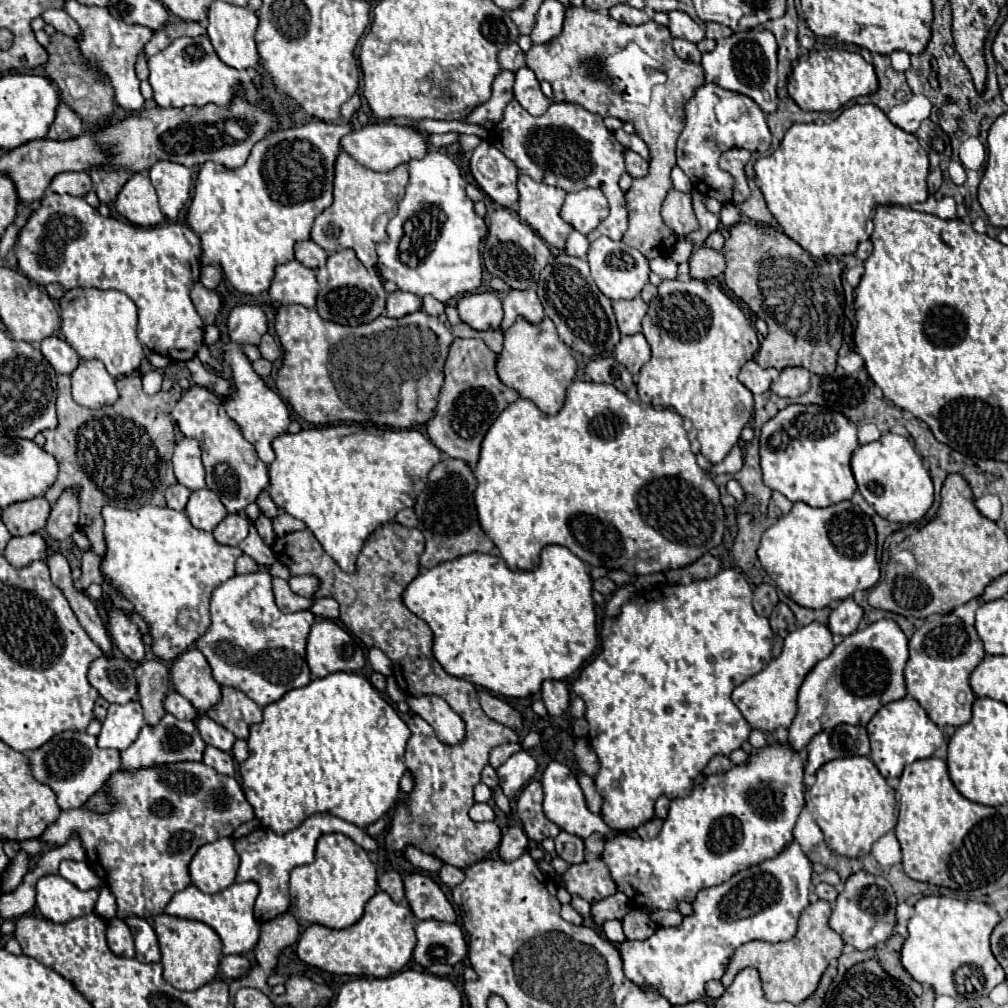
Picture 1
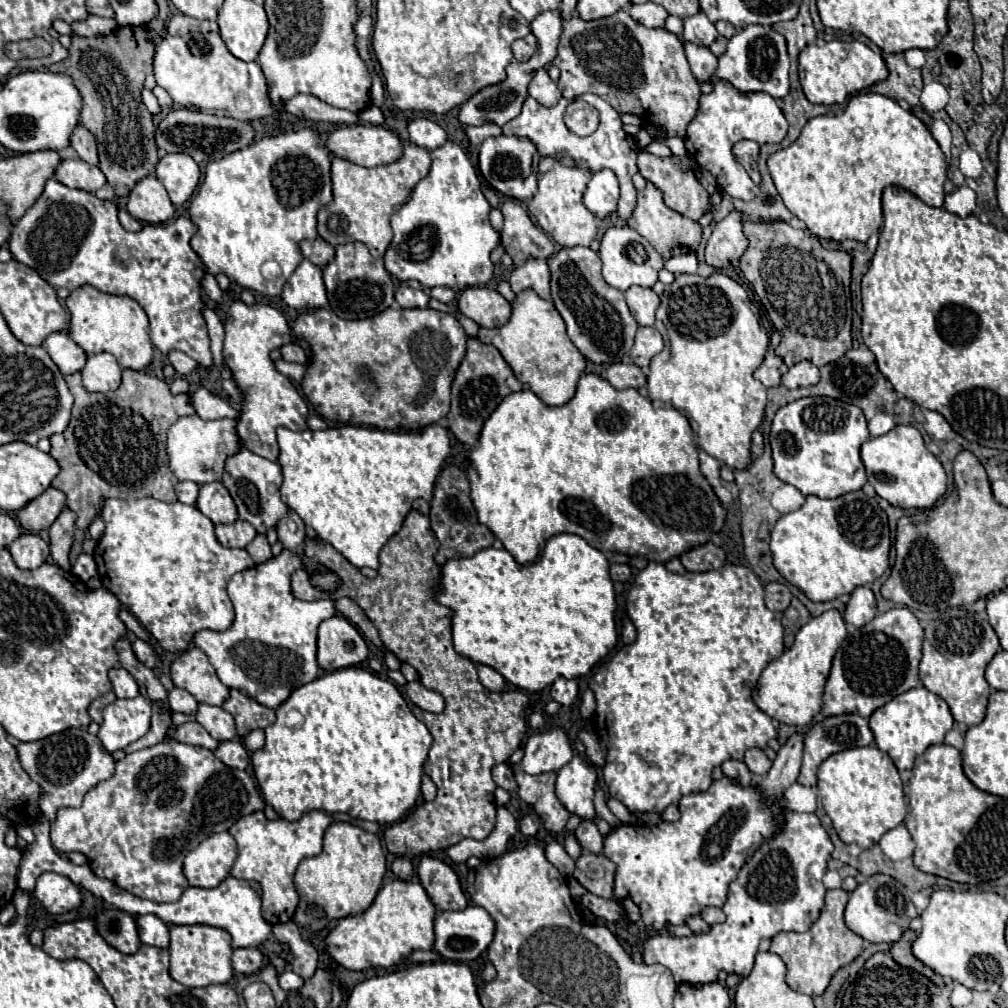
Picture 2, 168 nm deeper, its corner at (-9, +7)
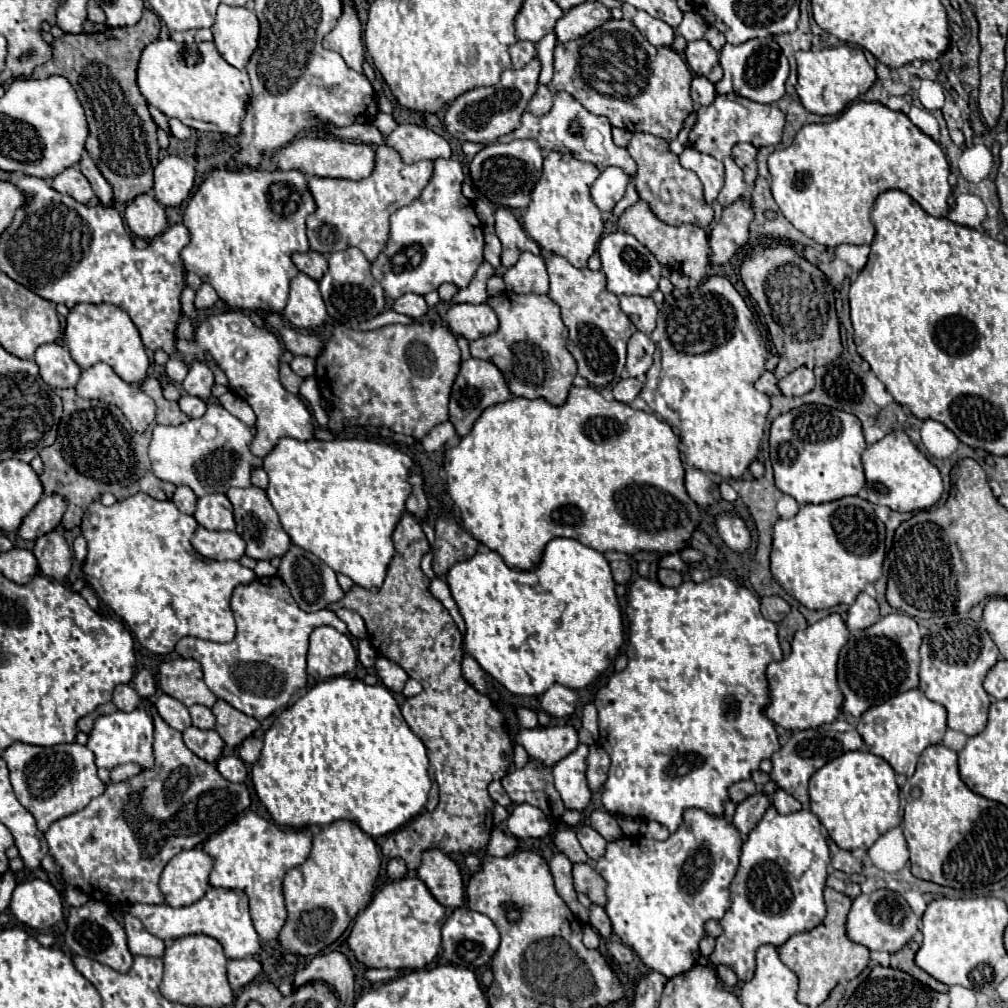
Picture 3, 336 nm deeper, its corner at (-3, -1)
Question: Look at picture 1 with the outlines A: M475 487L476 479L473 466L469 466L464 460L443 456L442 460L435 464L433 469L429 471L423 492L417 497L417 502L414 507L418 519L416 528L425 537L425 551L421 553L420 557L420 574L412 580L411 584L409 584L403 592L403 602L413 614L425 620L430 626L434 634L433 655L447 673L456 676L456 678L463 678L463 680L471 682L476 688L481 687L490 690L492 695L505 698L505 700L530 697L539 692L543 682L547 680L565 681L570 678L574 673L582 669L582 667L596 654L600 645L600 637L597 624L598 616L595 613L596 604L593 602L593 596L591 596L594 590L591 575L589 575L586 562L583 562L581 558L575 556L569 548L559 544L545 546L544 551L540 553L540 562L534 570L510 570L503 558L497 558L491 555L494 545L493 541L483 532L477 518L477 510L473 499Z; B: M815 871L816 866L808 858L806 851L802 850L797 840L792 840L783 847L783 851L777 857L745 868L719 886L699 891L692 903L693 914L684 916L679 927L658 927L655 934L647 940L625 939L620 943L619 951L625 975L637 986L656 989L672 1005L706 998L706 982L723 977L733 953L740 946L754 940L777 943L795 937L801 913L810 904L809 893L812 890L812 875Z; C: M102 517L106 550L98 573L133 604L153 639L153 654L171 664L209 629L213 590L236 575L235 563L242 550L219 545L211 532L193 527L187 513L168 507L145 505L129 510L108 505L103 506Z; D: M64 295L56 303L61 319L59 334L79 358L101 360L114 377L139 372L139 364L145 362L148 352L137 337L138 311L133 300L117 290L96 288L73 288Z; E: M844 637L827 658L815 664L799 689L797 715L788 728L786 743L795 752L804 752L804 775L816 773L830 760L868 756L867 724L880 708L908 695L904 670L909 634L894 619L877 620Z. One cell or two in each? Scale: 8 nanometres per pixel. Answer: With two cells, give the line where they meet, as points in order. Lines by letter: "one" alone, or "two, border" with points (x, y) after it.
A: two, border (490, 554), (488, 552), (473, 551), (442, 561), (430, 568), (421, 569)
B: one
C: one
D: one
E: two, border (865, 727), (843, 722), (828, 730), (819, 731), (806, 744), (804, 752)

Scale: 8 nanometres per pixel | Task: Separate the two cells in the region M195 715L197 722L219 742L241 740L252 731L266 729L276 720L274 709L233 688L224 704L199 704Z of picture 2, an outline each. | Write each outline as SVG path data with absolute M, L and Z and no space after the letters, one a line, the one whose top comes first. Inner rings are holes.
M230 688L229 698L221 705L232 714L239 740L258 729L266 729L276 720L275 710L254 701L238 689Z
M199 704L199 709L195 715L197 722L217 741L237 738L234 718L221 706Z

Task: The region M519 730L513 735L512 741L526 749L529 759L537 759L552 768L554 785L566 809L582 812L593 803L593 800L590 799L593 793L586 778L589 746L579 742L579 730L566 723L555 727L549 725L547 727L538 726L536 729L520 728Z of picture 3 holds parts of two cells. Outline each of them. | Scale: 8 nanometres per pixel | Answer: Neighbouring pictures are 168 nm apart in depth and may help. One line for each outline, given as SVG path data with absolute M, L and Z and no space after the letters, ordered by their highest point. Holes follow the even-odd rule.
M566 723L519 730L512 741L526 749L529 759L537 759L547 767L552 768L554 763L570 755L579 745L579 730Z
M579 742L575 751L552 767L554 785L566 809L582 812L593 803L590 799L593 793L586 778L588 754L589 746Z

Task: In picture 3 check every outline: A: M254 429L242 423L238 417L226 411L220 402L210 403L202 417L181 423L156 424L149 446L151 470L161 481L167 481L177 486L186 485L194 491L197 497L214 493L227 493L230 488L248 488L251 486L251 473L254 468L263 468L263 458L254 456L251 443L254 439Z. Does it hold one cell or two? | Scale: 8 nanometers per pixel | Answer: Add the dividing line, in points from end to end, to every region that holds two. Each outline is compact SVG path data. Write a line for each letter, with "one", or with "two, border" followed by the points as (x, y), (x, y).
A: one

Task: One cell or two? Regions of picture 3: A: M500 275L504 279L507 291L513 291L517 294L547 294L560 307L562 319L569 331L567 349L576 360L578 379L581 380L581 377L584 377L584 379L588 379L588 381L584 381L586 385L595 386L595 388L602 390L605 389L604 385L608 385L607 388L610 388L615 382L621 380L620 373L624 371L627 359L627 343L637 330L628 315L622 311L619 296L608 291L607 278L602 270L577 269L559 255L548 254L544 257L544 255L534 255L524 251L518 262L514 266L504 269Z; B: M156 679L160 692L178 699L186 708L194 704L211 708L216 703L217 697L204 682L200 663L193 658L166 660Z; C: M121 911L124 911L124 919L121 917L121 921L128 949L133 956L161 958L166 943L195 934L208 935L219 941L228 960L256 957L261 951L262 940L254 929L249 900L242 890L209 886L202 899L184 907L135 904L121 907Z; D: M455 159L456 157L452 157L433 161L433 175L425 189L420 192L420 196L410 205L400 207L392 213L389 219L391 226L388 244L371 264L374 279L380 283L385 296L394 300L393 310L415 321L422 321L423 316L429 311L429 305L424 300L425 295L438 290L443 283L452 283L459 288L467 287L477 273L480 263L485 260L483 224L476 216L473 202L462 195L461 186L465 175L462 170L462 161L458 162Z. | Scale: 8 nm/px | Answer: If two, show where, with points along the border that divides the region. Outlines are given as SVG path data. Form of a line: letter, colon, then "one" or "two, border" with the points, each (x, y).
A: two, border (545, 257), (544, 263), (548, 275), (547, 293)
B: one
C: two, border (129, 906), (128, 911), (146, 929), (165, 943)
D: two, border (423, 296), (415, 292), (405, 292), (394, 300)

